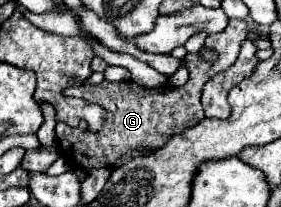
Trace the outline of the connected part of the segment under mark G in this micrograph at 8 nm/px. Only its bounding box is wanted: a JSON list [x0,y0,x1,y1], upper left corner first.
[56,20,250,172]

